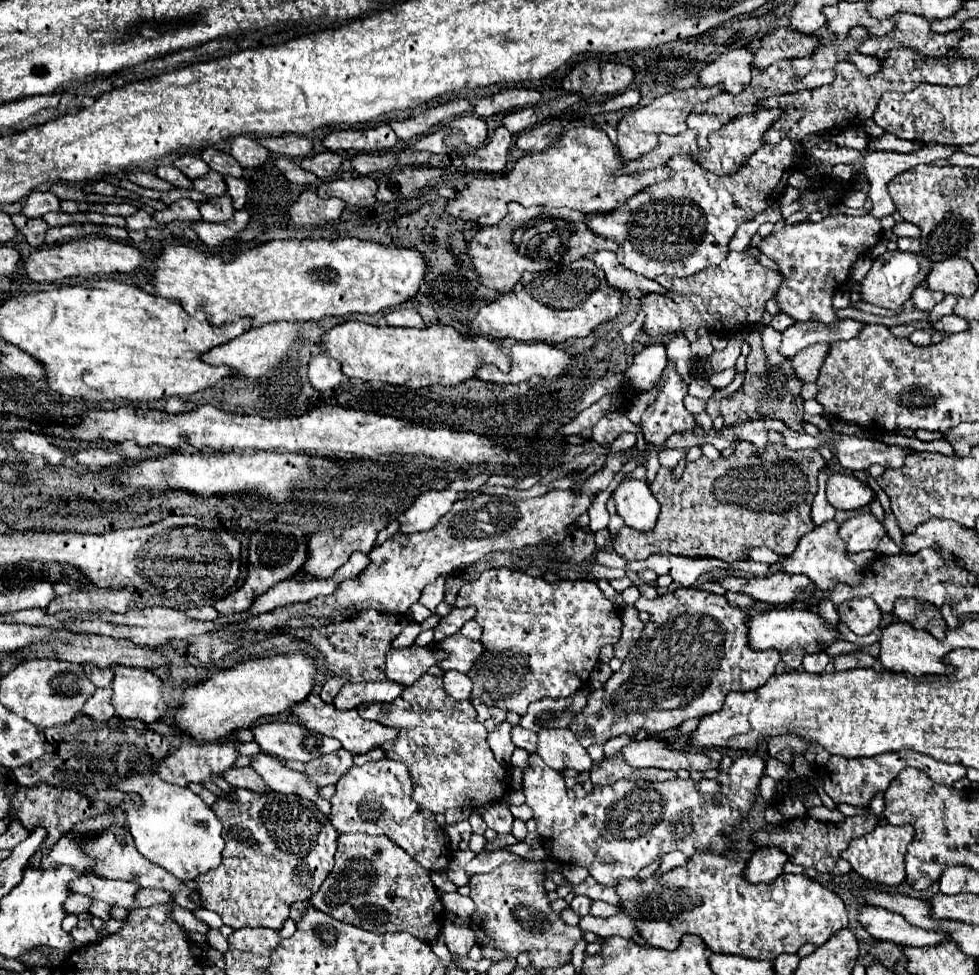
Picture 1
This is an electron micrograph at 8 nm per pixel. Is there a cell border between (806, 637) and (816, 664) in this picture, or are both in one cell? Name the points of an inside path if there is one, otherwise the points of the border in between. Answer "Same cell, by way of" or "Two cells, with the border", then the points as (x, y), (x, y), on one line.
Two cells, with the border (801, 669), (803, 657), (805, 657), (805, 655), (818, 653), (819, 651), (825, 650)

